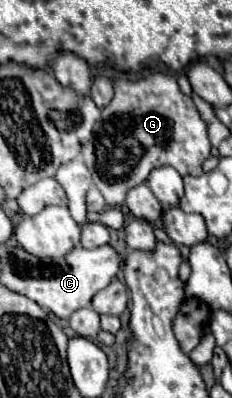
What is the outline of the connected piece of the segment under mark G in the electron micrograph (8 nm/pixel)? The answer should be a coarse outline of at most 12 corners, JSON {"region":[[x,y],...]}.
{"region":[[176,77],[114,81],[82,159],[106,203],[200,175],[206,123]]}

